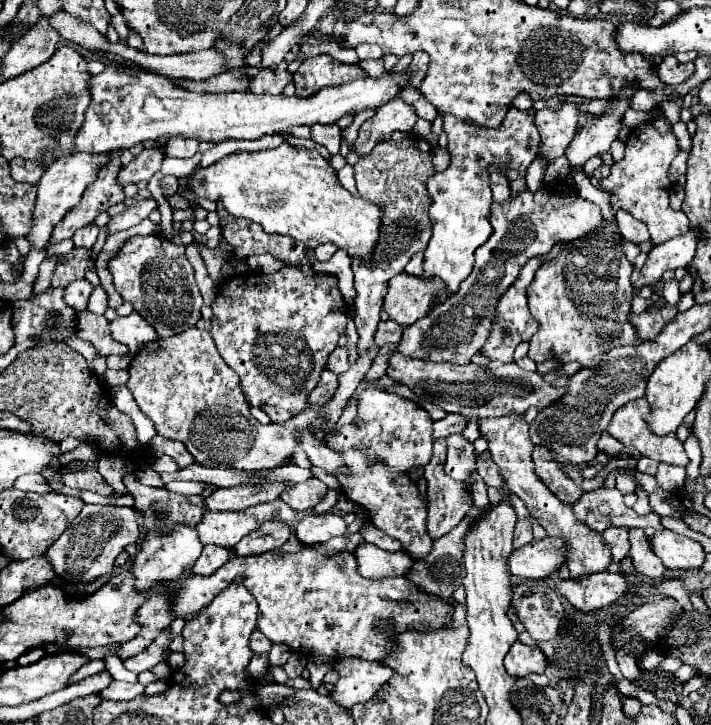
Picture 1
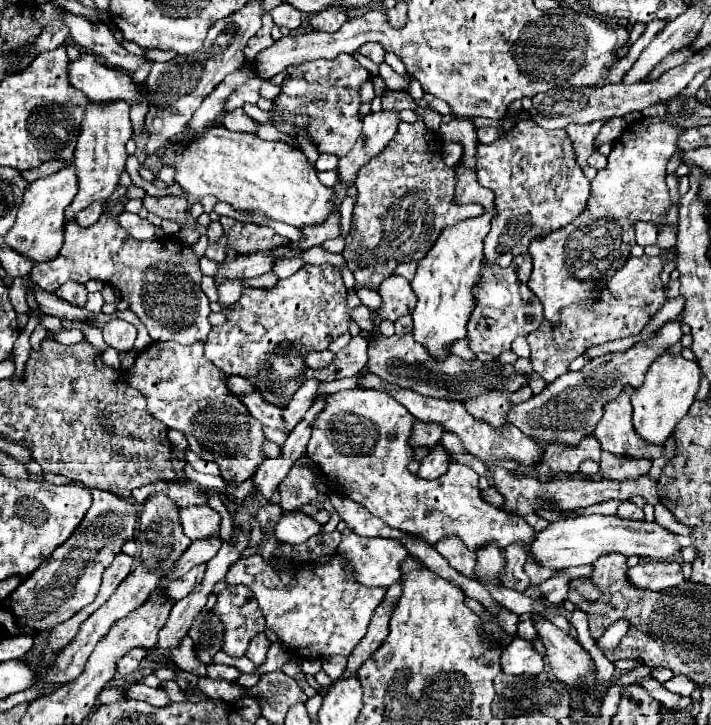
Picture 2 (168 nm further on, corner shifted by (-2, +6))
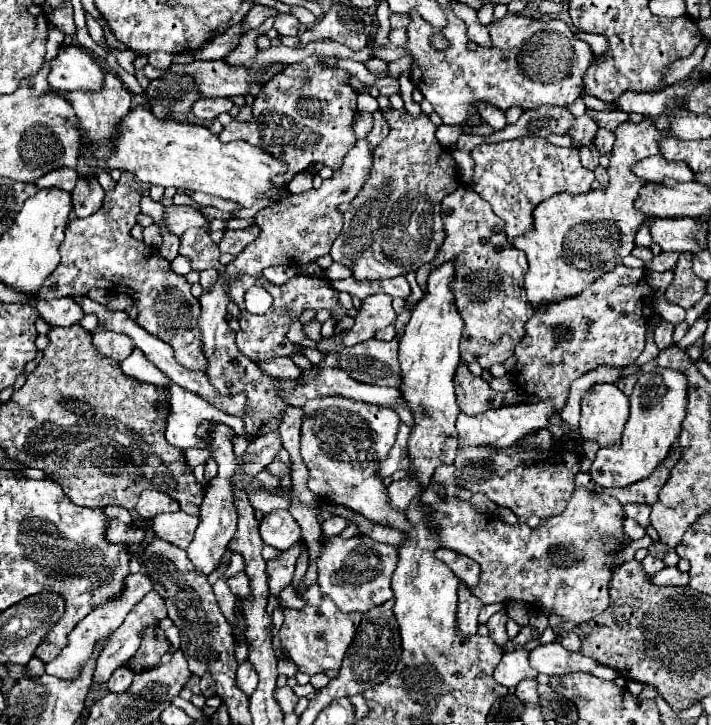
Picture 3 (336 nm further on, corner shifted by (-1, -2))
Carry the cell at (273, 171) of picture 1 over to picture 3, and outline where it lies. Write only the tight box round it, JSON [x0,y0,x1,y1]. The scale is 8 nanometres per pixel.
[95,106,289,208]

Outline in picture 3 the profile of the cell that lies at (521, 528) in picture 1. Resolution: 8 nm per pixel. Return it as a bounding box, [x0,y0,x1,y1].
[487,608,509,646]

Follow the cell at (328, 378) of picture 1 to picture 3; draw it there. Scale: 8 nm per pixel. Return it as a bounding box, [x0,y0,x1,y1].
[243,430,283,476]

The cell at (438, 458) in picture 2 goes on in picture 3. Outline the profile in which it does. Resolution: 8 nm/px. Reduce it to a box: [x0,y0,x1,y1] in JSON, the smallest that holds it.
[389,474,421,510]

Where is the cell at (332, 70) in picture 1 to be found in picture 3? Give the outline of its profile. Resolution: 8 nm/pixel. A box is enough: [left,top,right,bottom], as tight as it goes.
[221,56,357,182]

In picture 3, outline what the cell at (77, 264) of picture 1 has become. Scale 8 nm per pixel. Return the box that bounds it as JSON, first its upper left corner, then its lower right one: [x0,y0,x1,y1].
[39,184,207,372]

